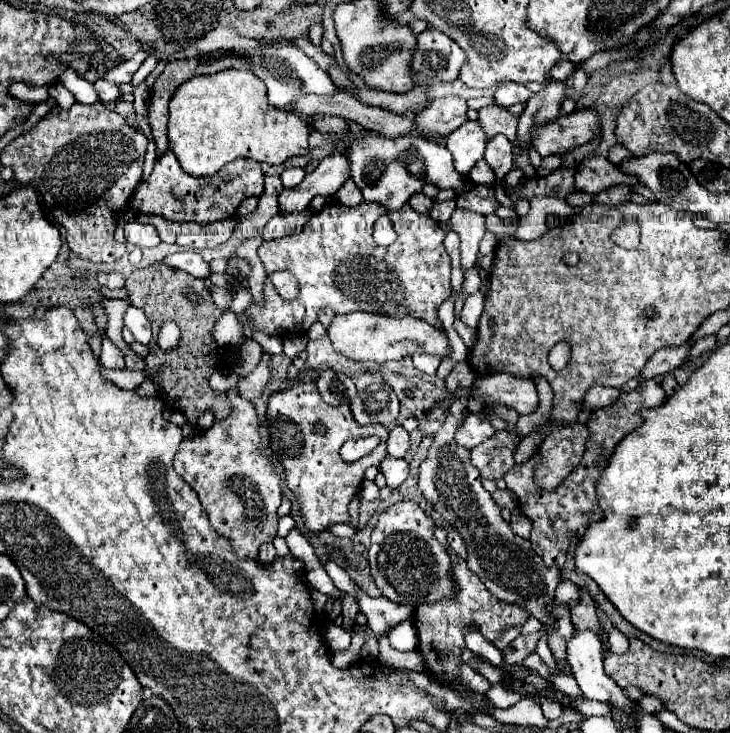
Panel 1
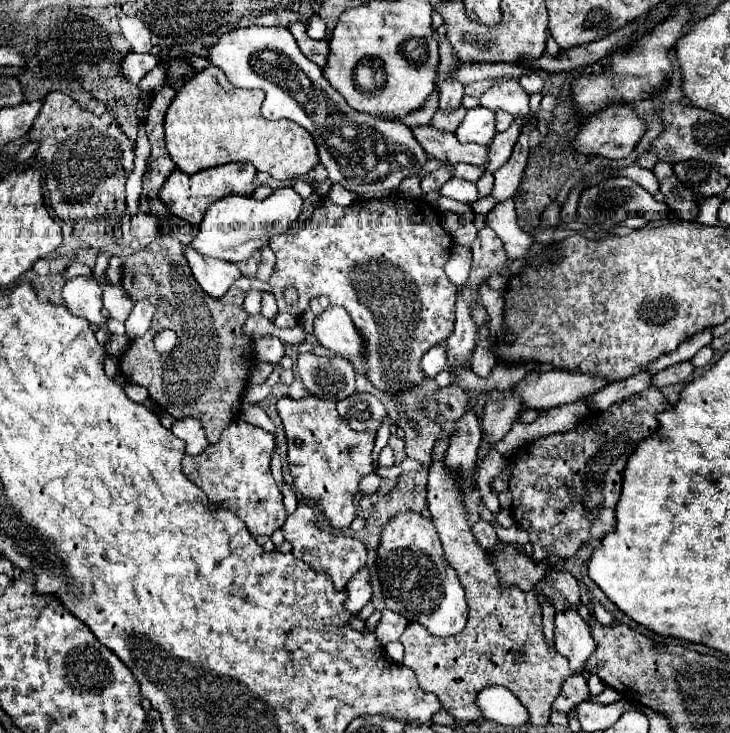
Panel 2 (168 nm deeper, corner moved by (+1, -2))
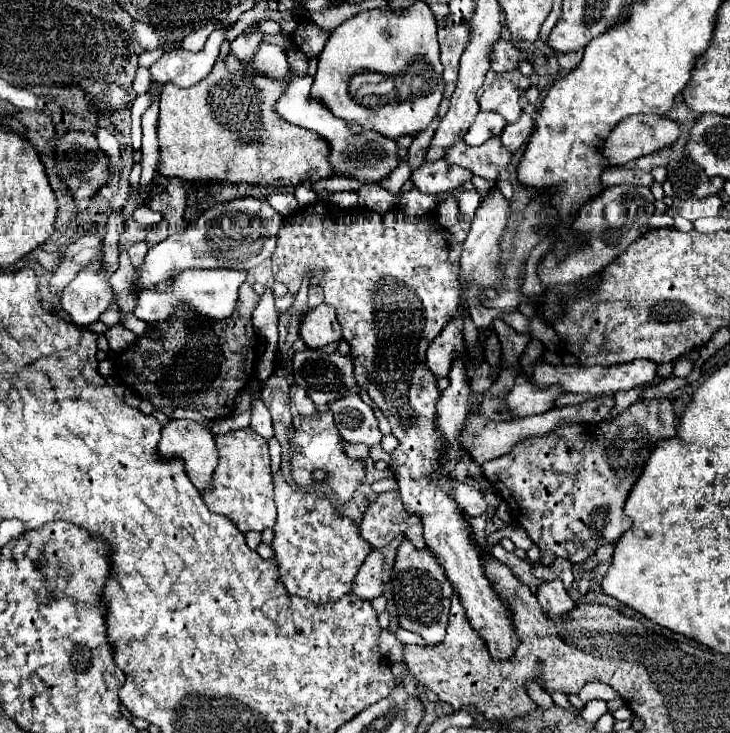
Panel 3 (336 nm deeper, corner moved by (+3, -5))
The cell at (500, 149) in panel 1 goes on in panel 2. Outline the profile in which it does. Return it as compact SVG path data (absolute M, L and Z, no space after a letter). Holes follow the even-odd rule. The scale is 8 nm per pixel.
M516 118L514 124L506 132L498 132L492 138L492 142L488 146L488 172L490 174L494 174L512 156L512 148L516 144L516 138L520 134L522 124L524 124L524 120L522 118Z

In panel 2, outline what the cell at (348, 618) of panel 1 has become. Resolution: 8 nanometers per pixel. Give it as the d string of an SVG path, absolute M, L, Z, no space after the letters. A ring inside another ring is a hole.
M362 568L358 570L348 586L346 586L346 602L344 602L344 608L350 612L350 614L356 614L358 610L362 610L370 598L372 598L372 588L370 588L370 576L368 576L368 570Z

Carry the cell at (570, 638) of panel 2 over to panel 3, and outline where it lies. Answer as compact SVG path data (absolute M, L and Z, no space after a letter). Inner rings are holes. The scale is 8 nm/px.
M554 579L554 581L548 581L548 583L542 583L538 589L536 589L536 597L544 609L544 613L554 619L554 617L560 617L564 613L568 613L572 607L574 607L574 601L568 597L564 585L560 579Z

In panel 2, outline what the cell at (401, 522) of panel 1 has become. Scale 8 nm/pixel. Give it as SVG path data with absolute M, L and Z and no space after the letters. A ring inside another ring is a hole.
M400 512L390 518L380 532L376 572L382 584L386 608L400 612L408 620L418 620L430 634L438 636L458 634L466 626L468 606L464 588L456 570L444 558L432 520L416 512Z

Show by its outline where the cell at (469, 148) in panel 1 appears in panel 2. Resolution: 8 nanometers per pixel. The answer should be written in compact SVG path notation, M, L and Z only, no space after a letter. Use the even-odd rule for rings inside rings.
M486 108L468 110L454 134L460 142L474 142L480 146L488 146L496 134L494 112Z

